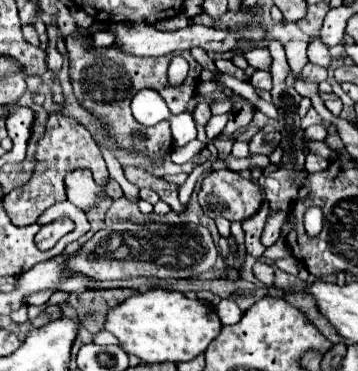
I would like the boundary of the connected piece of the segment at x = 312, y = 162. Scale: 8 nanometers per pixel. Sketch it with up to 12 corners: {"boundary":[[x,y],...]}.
{"boundary":[[308,153],[308,173],[322,171],[328,167],[328,159]]}

